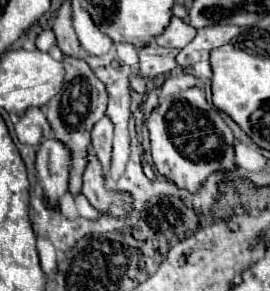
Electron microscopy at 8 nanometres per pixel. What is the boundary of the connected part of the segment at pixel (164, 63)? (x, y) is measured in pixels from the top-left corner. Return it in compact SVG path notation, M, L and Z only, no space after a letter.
M148 44L144 48L140 48L140 74L146 78L156 78L160 74L166 74L170 70L174 70L176 64L176 54L180 50L176 48L162 48L158 44Z

